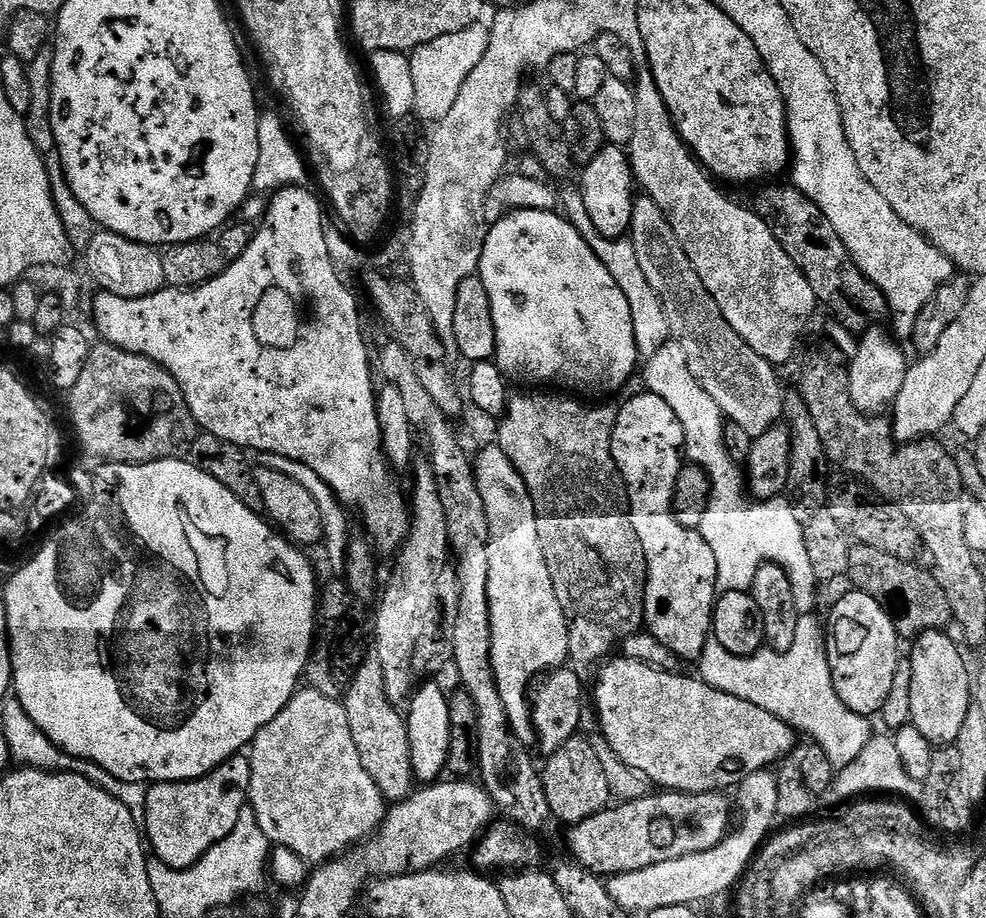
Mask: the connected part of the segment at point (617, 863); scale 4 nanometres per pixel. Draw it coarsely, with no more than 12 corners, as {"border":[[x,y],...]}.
{"border":[[723,791],[625,800],[571,825],[571,859],[611,878],[714,850]]}

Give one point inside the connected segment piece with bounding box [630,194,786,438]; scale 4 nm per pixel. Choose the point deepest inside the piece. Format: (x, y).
(745, 387)

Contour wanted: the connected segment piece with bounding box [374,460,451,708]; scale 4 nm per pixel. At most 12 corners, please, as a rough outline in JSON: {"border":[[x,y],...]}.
{"border":[[412,468],[410,525],[384,590],[374,654],[387,698],[414,690],[414,648],[451,548],[438,477]]}

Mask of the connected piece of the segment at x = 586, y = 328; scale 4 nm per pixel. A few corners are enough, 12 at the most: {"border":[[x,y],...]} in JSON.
{"border":[[559,211],[488,228],[479,283],[509,381],[616,392],[626,294]]}

